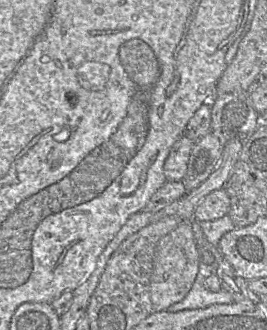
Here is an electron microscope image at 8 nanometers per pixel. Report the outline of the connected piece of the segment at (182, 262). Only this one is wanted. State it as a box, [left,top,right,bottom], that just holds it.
[150,221,200,312]

